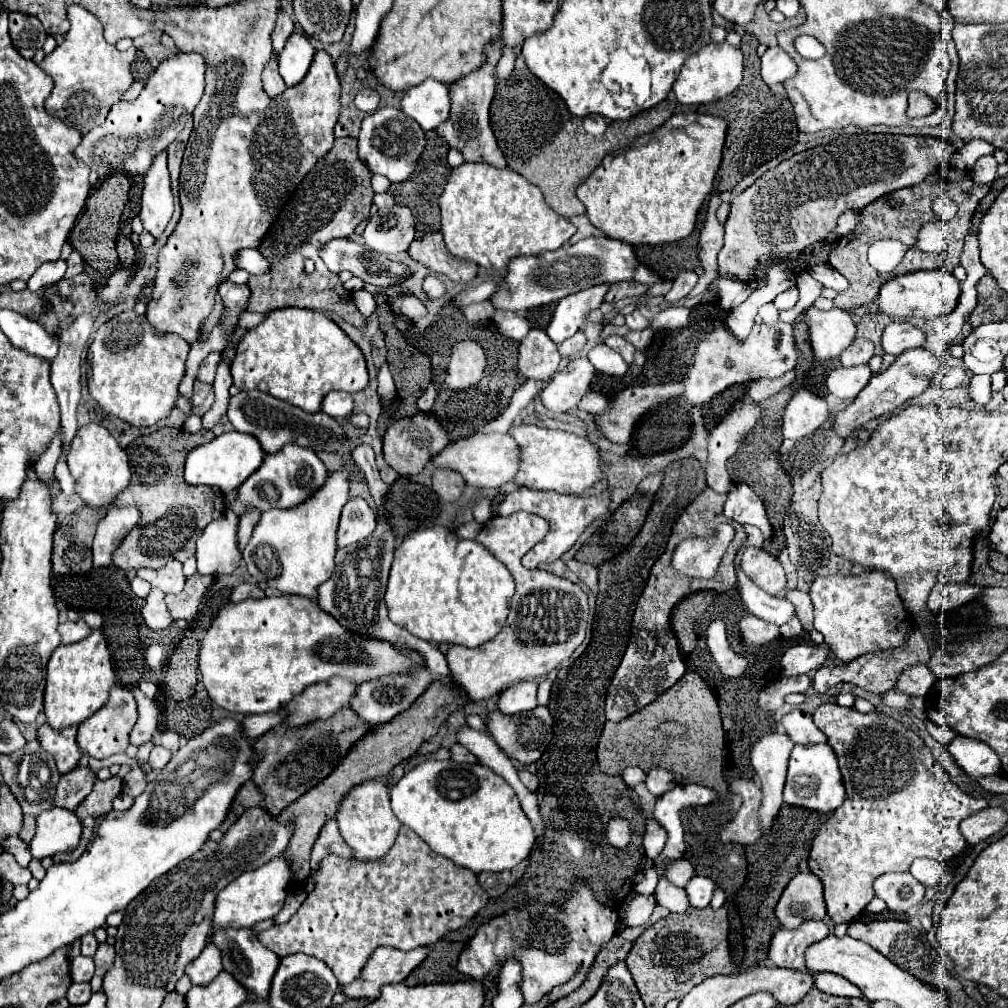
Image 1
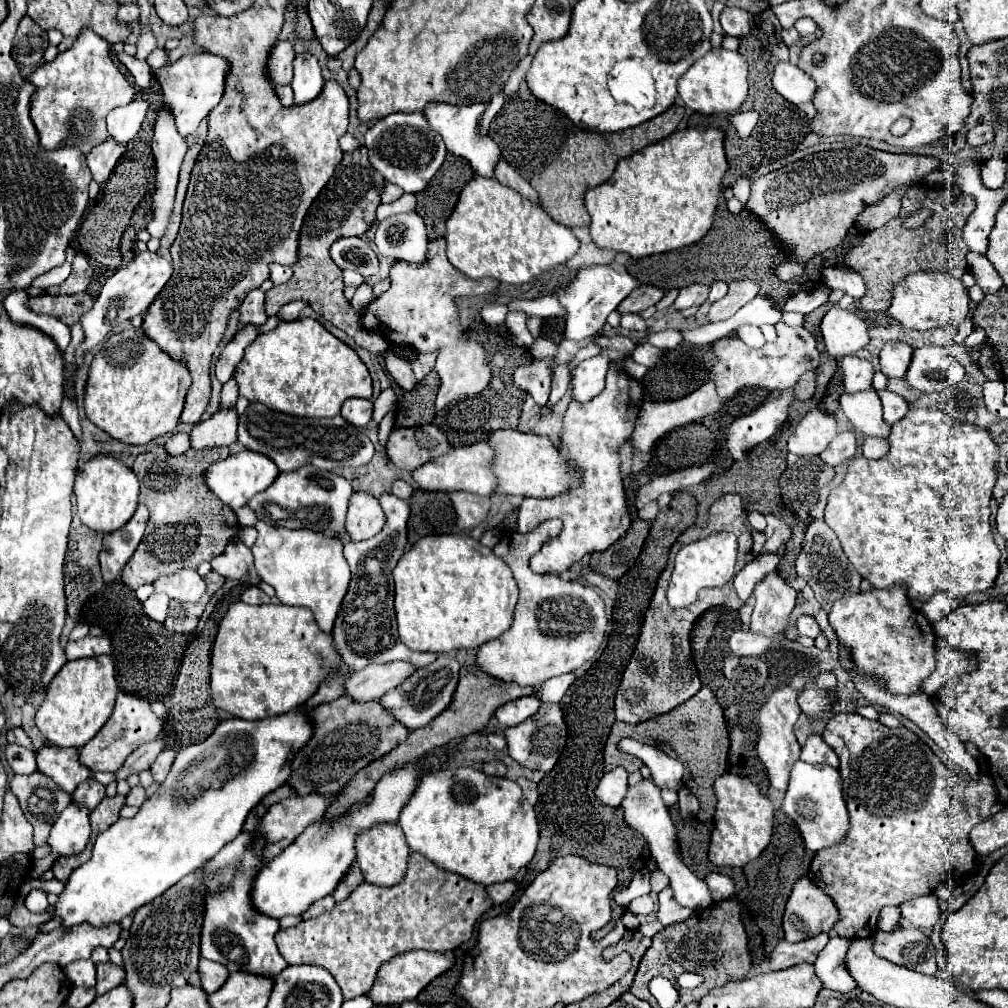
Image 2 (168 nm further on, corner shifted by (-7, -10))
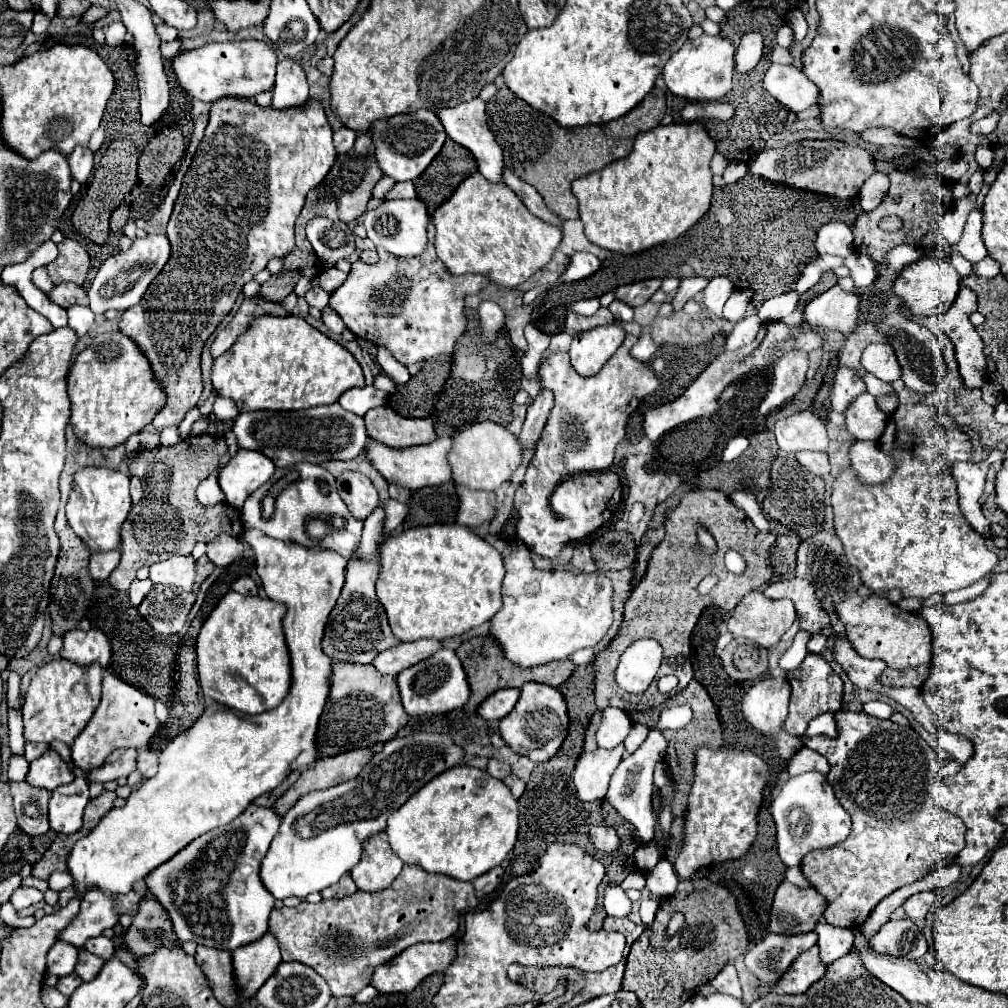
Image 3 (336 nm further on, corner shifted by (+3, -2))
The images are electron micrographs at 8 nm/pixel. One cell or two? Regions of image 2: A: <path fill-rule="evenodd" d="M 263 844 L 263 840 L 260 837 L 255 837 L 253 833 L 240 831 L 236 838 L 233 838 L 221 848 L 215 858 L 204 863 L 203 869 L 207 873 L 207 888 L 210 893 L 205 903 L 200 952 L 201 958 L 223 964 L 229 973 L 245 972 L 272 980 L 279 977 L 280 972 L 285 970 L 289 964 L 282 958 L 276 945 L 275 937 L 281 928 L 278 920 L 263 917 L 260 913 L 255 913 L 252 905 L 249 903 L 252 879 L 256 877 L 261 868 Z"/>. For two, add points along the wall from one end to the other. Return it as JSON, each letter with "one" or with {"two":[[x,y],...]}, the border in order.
{"A":"one"}

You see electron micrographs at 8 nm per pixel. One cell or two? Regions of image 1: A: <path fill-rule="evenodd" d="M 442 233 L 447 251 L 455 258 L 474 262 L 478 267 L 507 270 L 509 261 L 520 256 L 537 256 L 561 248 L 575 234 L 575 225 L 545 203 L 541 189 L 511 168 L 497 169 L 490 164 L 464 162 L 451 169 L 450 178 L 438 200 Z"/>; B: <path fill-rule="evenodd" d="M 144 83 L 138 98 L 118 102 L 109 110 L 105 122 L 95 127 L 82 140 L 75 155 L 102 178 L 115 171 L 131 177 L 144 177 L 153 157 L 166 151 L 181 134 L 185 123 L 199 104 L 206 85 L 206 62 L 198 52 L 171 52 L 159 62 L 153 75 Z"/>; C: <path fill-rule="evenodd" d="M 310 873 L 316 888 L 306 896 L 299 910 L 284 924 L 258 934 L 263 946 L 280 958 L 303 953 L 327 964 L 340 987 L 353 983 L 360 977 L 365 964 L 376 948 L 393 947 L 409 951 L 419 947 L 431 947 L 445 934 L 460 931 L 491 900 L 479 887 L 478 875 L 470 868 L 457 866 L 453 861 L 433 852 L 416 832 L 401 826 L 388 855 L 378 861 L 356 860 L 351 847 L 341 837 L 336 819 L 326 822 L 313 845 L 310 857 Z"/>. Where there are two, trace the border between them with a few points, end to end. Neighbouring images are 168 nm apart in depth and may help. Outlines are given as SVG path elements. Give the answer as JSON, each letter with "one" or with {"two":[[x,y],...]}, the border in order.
{"A":"one","B":"one","C":{"two":[[352,857],[346,858],[329,854],[320,862],[319,867],[312,874]]}}

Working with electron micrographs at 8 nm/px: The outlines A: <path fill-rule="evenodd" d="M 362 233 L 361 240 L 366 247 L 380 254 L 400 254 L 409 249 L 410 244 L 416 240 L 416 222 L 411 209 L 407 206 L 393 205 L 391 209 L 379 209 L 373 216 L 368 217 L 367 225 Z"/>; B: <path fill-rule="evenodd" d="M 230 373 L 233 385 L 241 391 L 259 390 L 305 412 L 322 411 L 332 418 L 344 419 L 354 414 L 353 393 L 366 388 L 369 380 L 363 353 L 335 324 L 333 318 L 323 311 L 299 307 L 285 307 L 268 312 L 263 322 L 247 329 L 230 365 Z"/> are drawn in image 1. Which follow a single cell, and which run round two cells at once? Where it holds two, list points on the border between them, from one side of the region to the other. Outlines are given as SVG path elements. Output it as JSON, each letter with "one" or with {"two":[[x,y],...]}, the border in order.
{"A":"one","B":{"two":[[352,395],[348,391],[343,390],[330,391],[321,402],[321,410]]}}

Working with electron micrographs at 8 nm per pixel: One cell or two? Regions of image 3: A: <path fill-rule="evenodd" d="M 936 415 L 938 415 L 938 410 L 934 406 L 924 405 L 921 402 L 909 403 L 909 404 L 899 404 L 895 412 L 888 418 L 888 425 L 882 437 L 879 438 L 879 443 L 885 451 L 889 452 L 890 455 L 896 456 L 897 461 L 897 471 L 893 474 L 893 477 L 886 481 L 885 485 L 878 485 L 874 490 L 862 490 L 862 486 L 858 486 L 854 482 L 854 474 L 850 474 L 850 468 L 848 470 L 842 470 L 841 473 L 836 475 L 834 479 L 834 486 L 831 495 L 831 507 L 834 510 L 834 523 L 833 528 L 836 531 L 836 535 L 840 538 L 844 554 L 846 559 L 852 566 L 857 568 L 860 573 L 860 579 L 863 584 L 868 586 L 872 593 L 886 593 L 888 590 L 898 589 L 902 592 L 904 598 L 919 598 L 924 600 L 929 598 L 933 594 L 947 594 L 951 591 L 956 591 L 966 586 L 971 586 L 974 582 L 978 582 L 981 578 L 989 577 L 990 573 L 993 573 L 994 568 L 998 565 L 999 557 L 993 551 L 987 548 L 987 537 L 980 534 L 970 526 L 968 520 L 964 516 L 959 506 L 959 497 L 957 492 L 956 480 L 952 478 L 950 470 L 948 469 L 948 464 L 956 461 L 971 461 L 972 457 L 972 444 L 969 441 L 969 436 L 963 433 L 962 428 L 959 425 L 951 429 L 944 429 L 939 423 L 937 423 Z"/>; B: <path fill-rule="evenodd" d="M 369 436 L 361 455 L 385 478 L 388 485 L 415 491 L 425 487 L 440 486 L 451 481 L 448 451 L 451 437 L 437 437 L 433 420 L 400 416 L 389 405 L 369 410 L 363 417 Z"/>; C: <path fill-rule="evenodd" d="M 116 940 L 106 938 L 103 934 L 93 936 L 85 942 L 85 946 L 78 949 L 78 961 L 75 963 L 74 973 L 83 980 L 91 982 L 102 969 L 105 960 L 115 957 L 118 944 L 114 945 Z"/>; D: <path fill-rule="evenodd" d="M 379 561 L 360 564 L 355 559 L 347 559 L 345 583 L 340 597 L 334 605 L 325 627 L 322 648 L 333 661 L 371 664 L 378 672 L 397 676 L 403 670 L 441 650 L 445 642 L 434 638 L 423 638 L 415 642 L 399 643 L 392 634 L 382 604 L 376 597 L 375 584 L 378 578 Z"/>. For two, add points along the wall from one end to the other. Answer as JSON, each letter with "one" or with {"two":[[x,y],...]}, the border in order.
{"A":"one","B":{"two":[[436,436],[428,443],[409,445],[407,447],[392,447],[369,437]]},"C":{"two":[[82,947],[85,947],[104,960]]},"D":{"two":[[399,645],[385,649],[371,662]]}}

